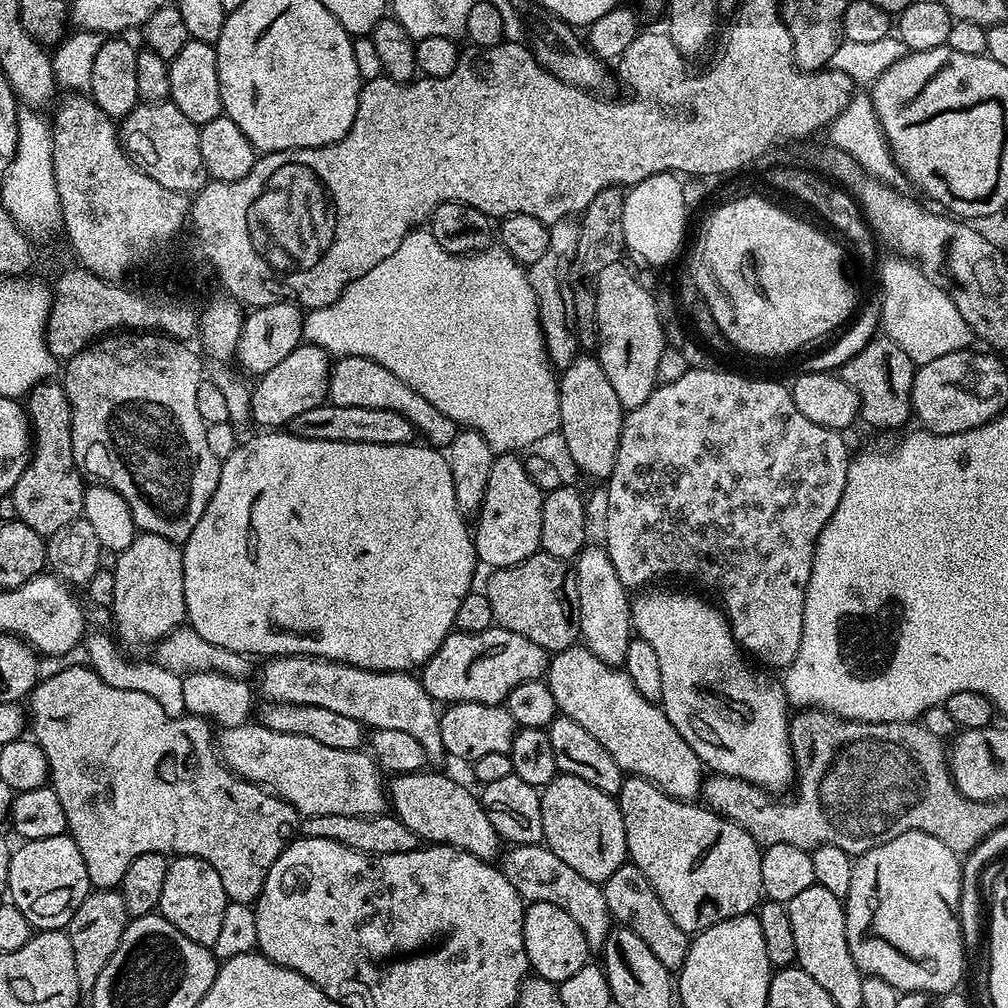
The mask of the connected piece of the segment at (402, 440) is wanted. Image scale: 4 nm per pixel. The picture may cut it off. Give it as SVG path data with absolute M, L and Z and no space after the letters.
M331 402L318 405L314 410L306 410L306 414L298 414L286 426L293 436L325 440L326 442L362 442L378 446L398 446L410 444L417 439L416 427L402 414L389 408L367 408L366 406L338 406Z

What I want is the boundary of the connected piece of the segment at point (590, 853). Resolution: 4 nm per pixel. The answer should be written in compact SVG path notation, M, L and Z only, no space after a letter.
M557 774L540 792L540 809L542 810L543 843L566 866L578 870L582 878L590 878L590 882L603 885L604 881L614 874L629 859L628 843L626 842L626 826L622 822L622 814L617 797L608 796L598 786L590 786L590 782L582 782L577 776Z

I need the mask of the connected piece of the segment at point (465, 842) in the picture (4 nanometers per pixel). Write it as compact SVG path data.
M421 770L393 775L386 788L391 811L407 828L414 830L421 841L449 844L451 848L466 850L483 860L495 861L501 851L502 841L496 835L490 818L486 818L479 795L438 771Z

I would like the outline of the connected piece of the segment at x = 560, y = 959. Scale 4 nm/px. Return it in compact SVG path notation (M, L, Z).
M531 901L524 910L523 938L529 969L543 980L549 980L551 984L558 986L566 978L571 978L576 971L582 970L584 964L589 963L590 949L586 934L582 934L578 922L574 922L574 918L570 918L570 914L562 910L562 906Z

